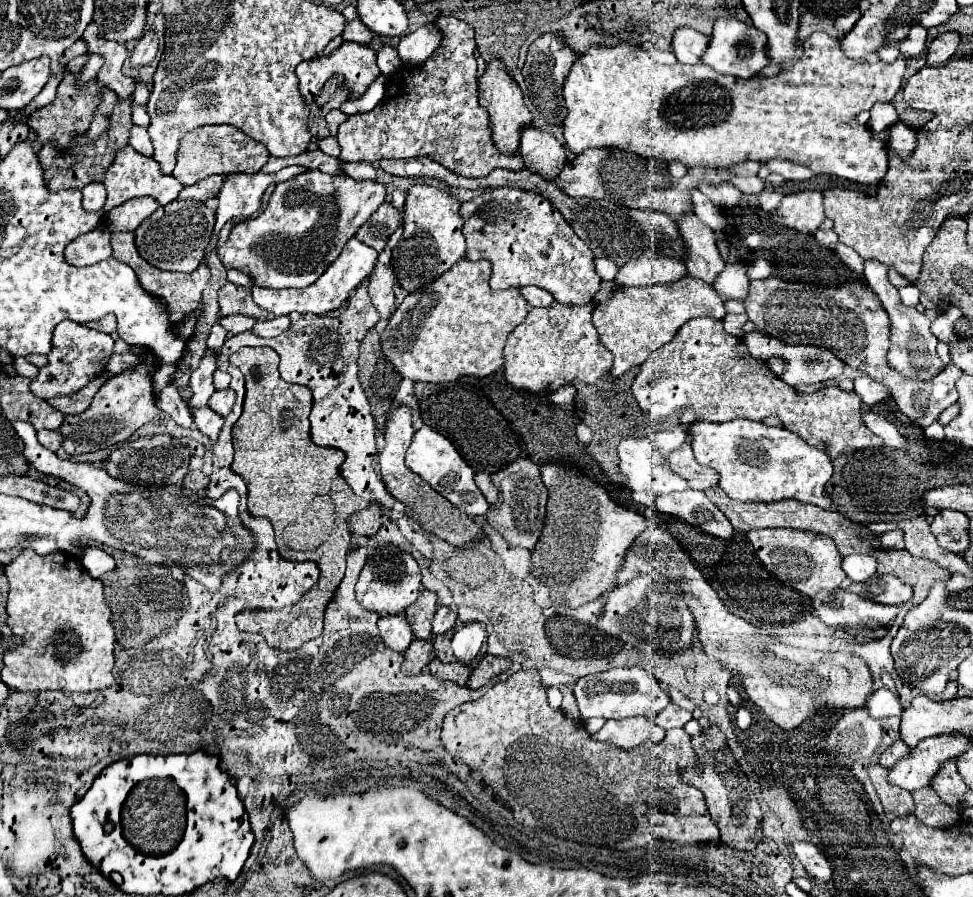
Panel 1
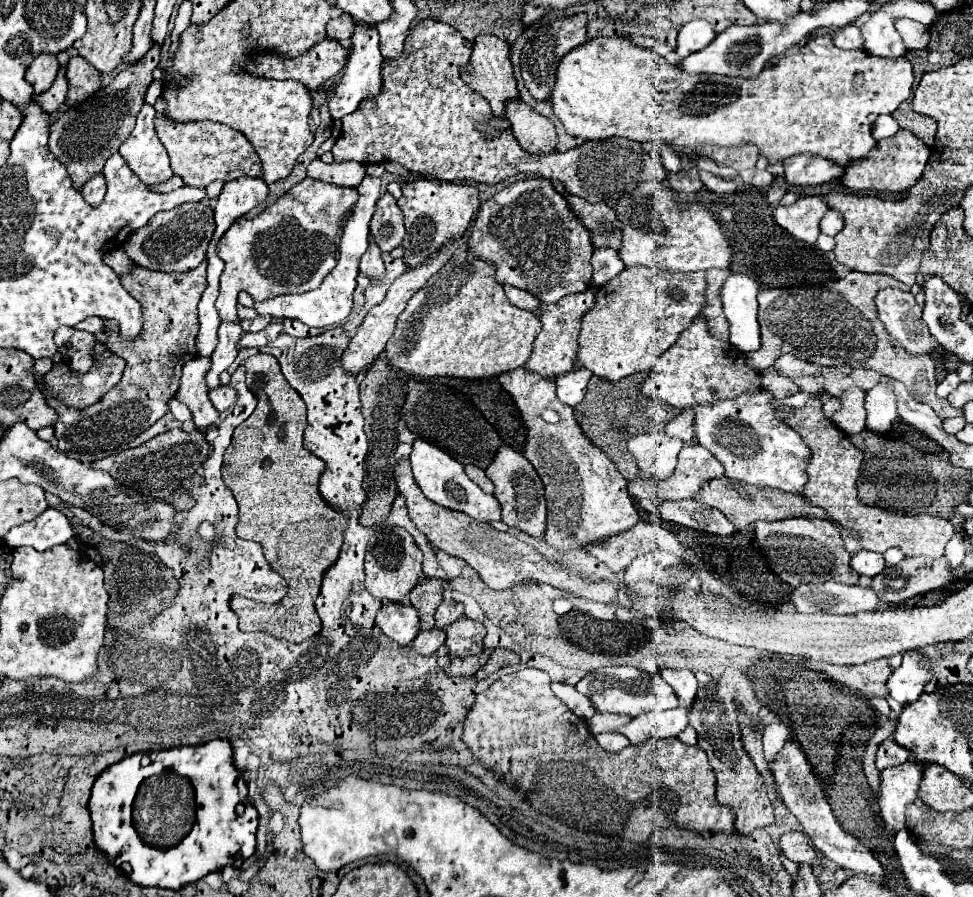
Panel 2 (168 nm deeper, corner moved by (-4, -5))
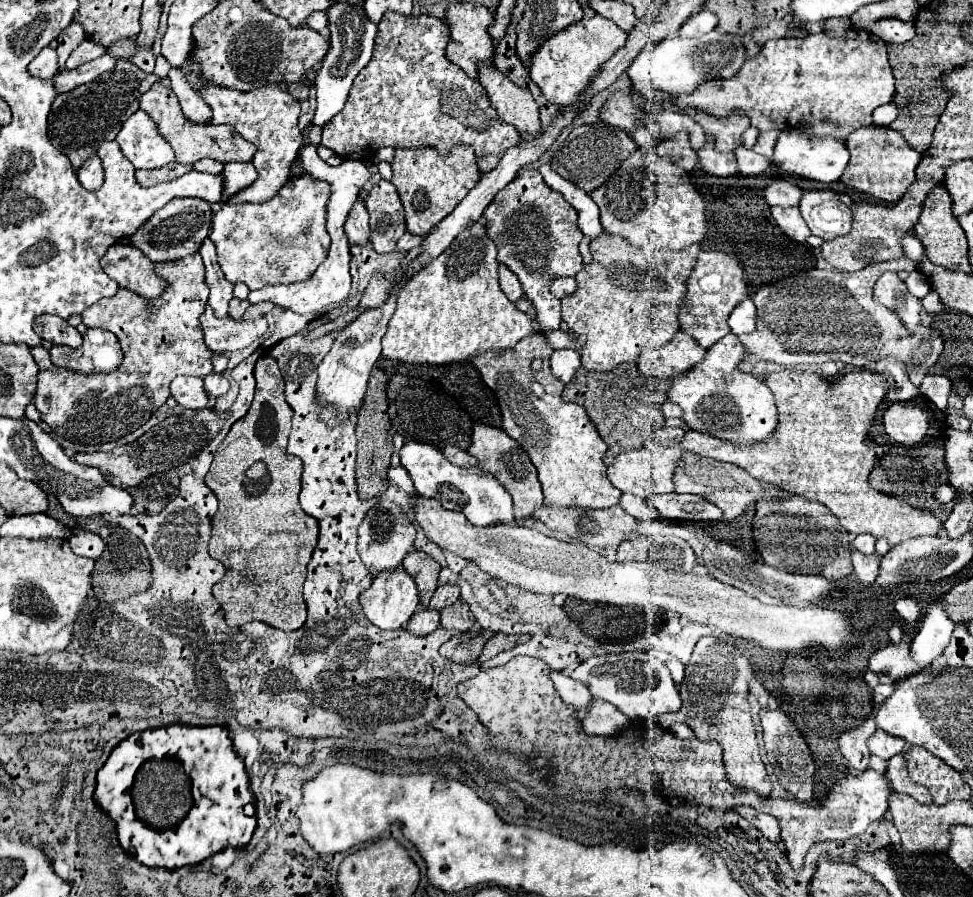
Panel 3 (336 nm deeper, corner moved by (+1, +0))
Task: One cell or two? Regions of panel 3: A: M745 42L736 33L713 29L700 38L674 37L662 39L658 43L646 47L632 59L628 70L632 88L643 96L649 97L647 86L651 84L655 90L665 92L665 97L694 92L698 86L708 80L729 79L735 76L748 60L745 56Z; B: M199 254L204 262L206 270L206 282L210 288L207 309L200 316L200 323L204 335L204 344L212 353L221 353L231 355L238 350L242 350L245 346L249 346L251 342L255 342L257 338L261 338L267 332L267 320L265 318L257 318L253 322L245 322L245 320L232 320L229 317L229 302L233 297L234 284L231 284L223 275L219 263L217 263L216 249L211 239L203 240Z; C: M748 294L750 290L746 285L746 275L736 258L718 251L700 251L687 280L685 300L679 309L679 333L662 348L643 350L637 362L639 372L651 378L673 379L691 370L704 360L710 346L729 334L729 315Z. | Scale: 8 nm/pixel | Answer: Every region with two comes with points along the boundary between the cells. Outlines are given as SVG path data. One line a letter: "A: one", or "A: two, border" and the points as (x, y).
A: one
B: two, border (208, 304), (215, 316), (220, 318), (228, 317)
C: two, border (680, 331), (690, 335), (706, 349)

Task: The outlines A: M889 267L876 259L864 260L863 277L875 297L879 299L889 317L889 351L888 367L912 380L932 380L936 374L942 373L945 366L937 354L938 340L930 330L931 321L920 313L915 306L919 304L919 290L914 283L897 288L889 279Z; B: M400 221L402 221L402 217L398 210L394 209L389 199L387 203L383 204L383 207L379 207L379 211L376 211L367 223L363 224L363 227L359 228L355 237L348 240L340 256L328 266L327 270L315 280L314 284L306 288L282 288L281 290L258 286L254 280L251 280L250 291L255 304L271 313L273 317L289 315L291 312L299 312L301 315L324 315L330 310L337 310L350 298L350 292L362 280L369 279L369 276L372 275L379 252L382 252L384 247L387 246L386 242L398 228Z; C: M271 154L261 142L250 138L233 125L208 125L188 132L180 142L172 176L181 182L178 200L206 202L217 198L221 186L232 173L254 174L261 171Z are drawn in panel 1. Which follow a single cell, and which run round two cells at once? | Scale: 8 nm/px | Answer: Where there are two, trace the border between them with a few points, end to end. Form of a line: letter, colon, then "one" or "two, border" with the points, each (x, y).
A: two, border (898, 288), (897, 292), (901, 302), (904, 305), (914, 307)
B: two, border (355, 237), (367, 244), (378, 252)
C: two, border (226, 175), (216, 173), (208, 175), (193, 184), (182, 186)

